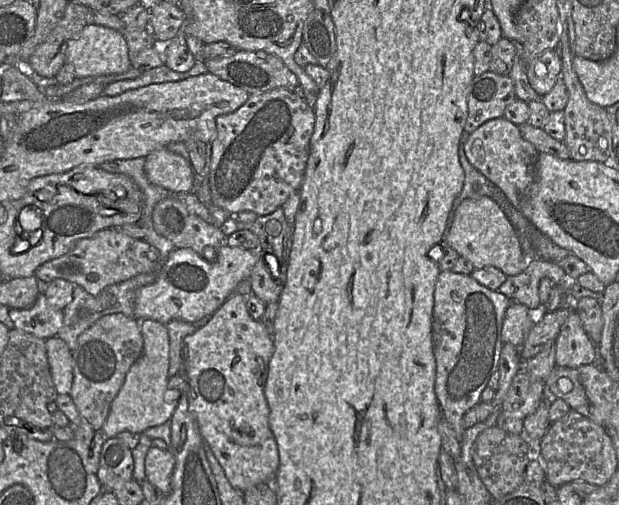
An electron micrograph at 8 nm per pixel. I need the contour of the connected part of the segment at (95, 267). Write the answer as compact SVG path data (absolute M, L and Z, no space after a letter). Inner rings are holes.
M107 228L78 241L66 254L44 263L34 276L44 282L65 279L92 295L98 295L110 285L151 271L161 271L160 254L154 246L144 239L126 235L119 228Z

